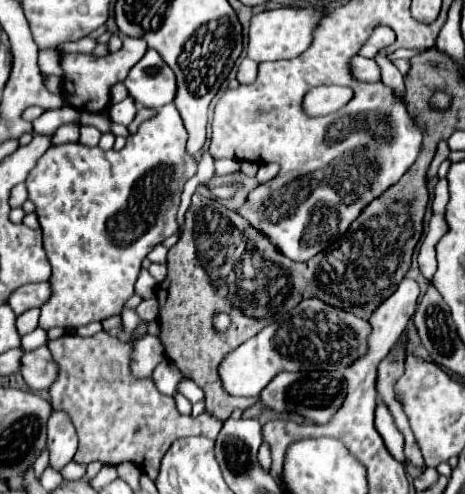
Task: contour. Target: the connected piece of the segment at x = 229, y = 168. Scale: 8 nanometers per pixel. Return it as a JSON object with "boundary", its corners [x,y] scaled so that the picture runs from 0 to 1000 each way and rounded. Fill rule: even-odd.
{"boundary":[[[475,322],[460,326],[462,348],[469,354],[492,354],[516,346],[518,326]]]}

